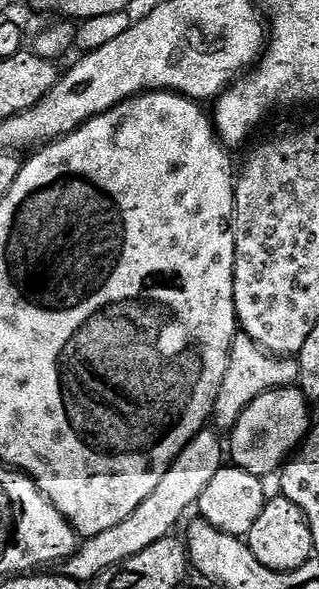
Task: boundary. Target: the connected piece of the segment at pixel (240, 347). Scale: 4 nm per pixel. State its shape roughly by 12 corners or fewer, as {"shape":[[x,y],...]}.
{"shape":[[233,338],[211,420],[232,431],[259,395],[298,383],[299,363]]}

